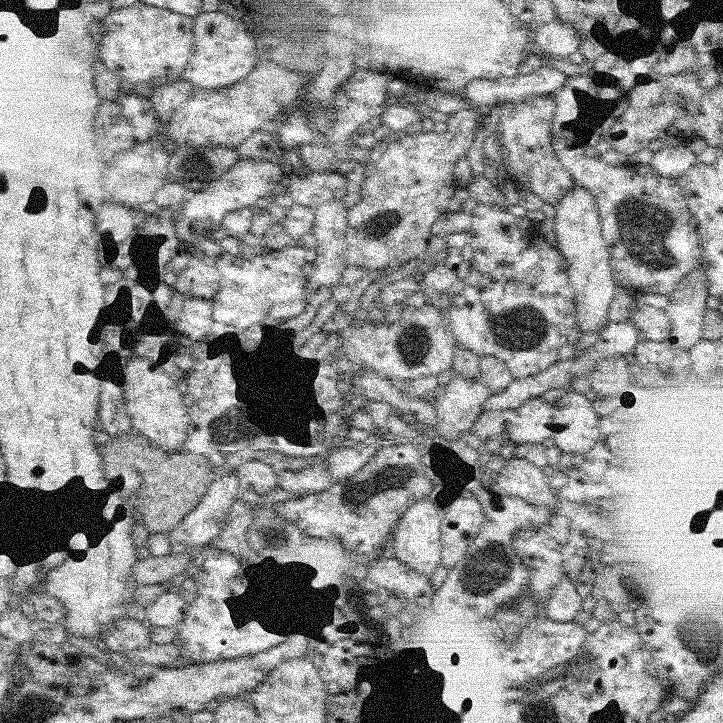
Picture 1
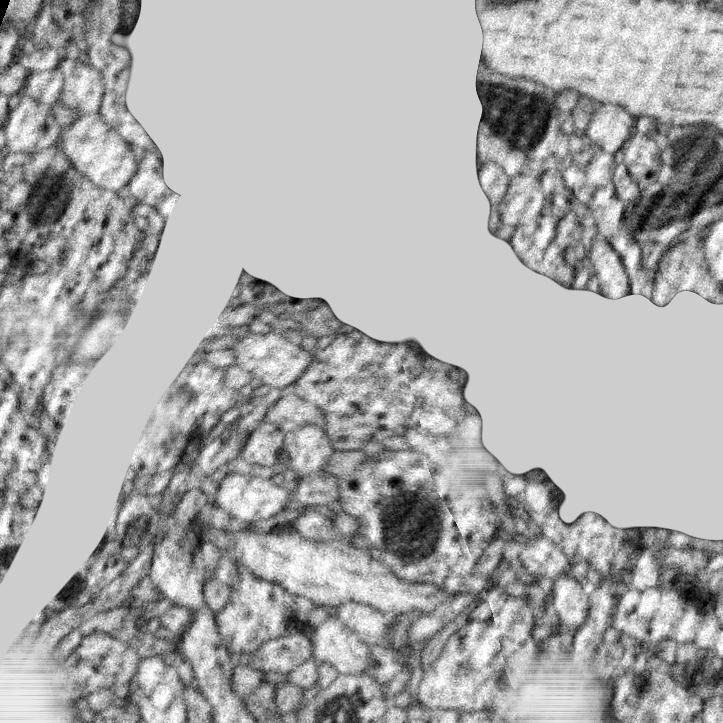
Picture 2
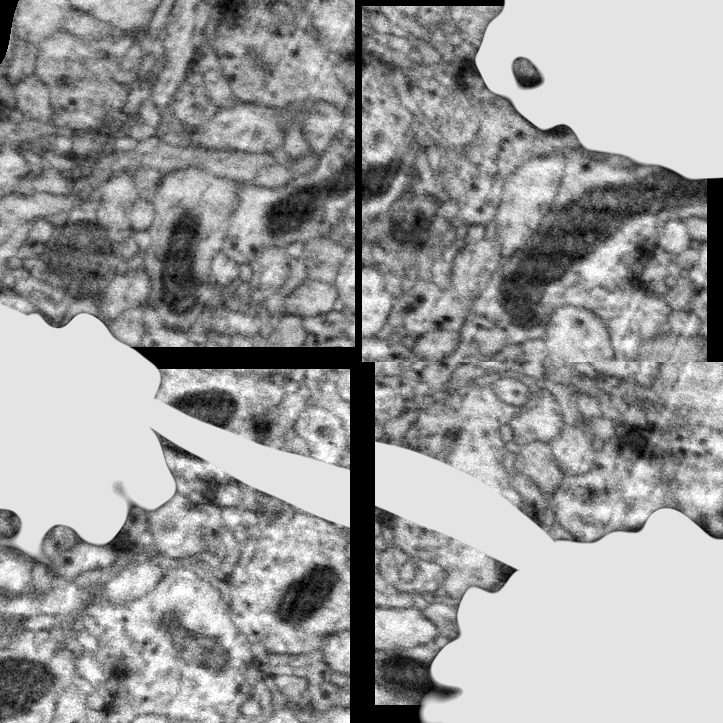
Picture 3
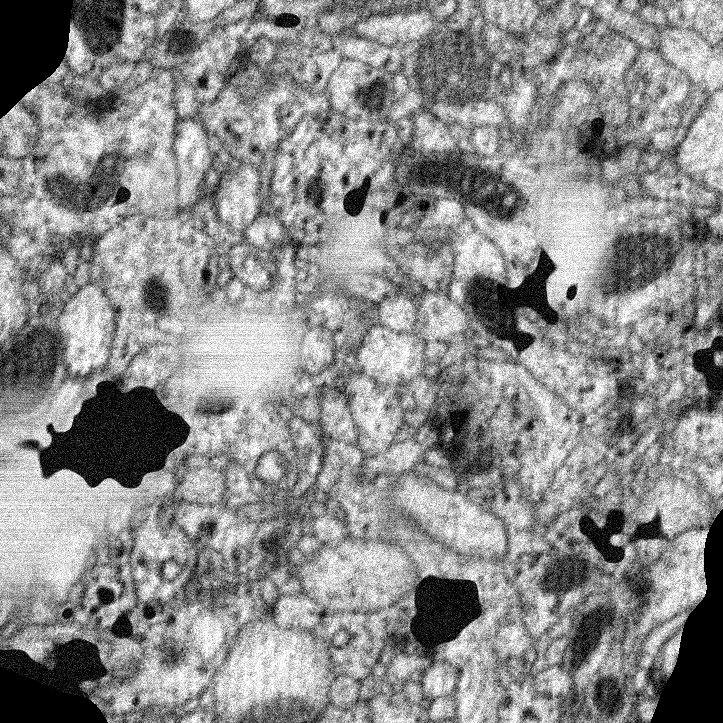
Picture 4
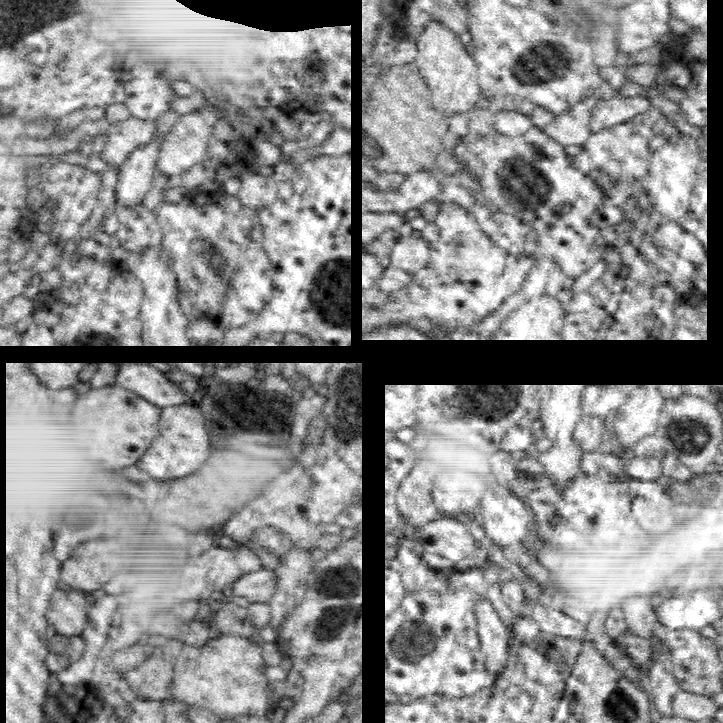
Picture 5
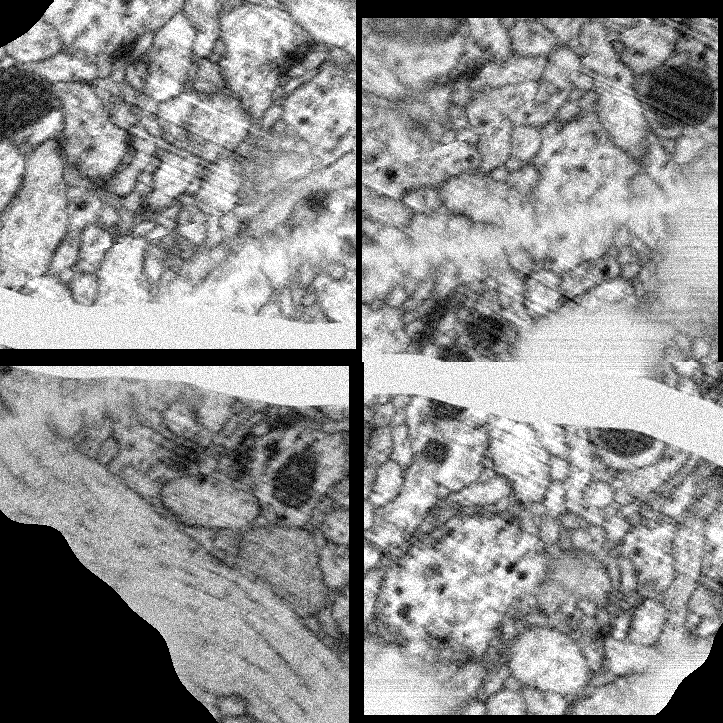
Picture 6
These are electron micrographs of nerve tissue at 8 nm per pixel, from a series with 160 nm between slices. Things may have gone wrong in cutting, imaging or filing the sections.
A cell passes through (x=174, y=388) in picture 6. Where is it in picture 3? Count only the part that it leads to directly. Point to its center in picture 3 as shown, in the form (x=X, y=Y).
(x=541, y=466)

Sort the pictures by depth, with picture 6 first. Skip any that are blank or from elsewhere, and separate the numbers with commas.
6, 1, 5, 2, 3, 4

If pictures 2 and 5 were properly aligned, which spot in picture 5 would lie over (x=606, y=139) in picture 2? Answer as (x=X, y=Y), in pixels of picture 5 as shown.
(x=77, y=613)

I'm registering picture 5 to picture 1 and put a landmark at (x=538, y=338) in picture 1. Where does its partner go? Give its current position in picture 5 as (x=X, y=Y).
(x=506, y=401)

